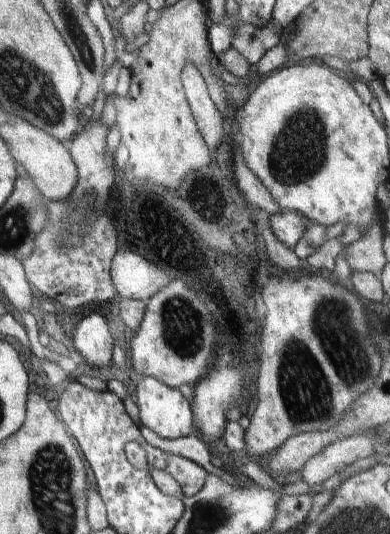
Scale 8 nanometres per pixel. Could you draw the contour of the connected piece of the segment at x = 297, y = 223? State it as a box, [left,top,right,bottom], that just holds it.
[268,210,308,249]

